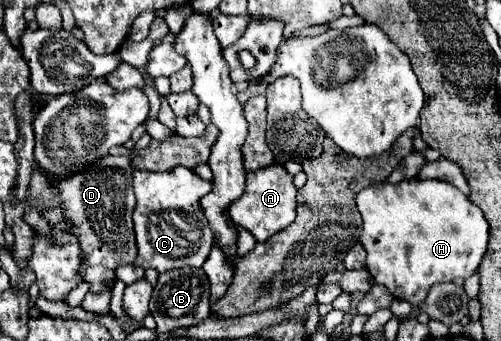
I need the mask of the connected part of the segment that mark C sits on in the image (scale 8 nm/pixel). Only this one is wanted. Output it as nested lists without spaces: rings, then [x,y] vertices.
[[[175,166],[167,172],[137,170],[133,176],[133,190],[137,198],[133,222],[139,248],[135,264],[143,268],[155,268],[159,272],[167,272],[171,268],[181,266],[201,268],[213,248],[211,228],[207,224],[207,218],[201,216],[199,206],[199,200],[207,192],[211,192],[211,180],[203,180],[193,170],[183,166]]]

